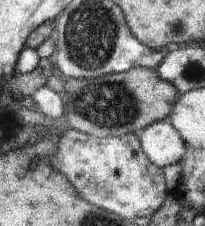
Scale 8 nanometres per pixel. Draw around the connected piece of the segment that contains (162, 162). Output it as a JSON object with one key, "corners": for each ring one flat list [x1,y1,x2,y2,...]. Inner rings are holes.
{"corners":[[168,119,151,123,138,136,145,154,158,167,174,165,185,157,188,145]]}

